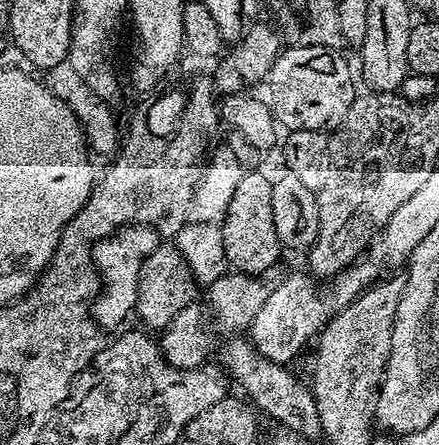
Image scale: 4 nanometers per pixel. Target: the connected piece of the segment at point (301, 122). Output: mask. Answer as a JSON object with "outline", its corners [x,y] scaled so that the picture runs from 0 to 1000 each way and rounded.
{"outline":[[[665,101],[638,117],[595,184],[595,220],[647,292],[772,288],[813,216],[800,155],[781,124],[770,110],[711,101]]]}

